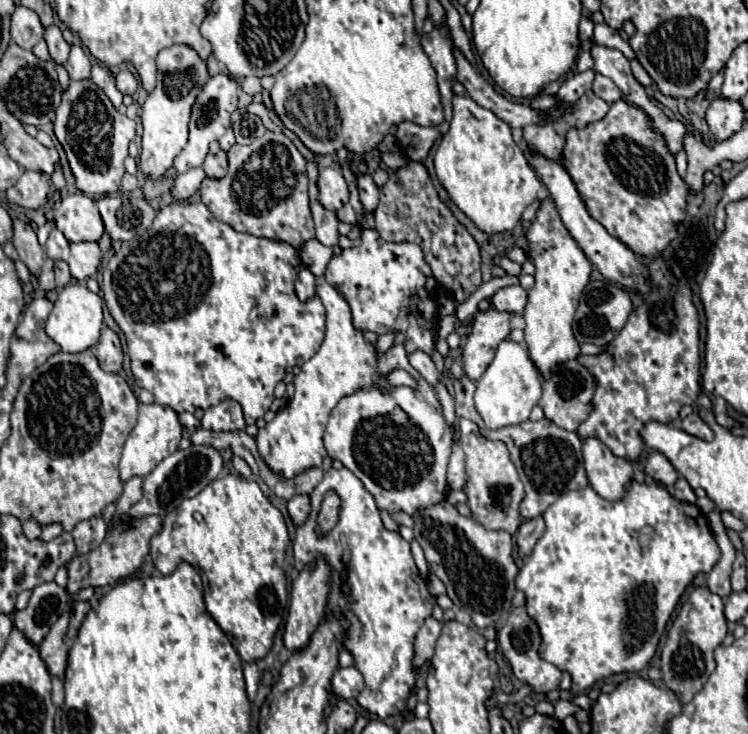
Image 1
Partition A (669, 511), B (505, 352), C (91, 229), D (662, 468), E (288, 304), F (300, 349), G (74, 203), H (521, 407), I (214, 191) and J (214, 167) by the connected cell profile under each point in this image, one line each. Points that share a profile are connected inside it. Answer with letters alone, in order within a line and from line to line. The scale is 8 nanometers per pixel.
A
B H
C G
D
E F
I
J

